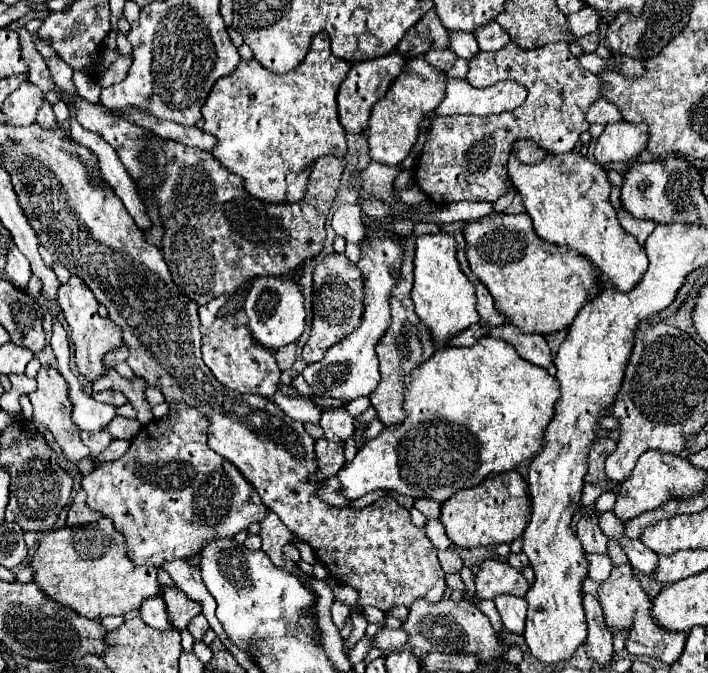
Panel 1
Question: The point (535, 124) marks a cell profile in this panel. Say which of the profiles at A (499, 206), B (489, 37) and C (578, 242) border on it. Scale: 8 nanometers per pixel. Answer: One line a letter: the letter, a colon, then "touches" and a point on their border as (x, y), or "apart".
A: touches (502, 195)
B: touches (495, 51)
C: touches (506, 166)

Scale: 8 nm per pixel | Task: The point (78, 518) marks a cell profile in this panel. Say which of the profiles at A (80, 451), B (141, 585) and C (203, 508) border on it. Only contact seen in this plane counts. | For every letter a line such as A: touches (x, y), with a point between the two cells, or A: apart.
A: apart
B: touches (84, 524)
C: touches (90, 507)

